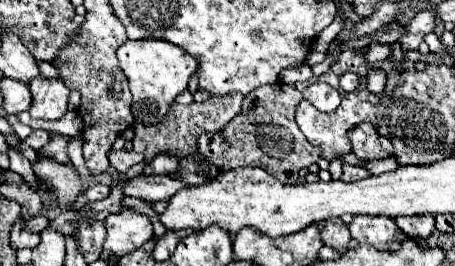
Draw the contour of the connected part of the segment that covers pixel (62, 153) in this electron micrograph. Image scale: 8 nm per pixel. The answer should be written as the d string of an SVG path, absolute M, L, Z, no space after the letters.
M58 135L58 137L52 137L52 141L42 149L42 153L44 155L48 155L48 157L52 157L52 159L56 159L56 161L60 161L60 163L70 163L70 157L68 157L68 141L70 141L70 137L62 137L62 135Z

